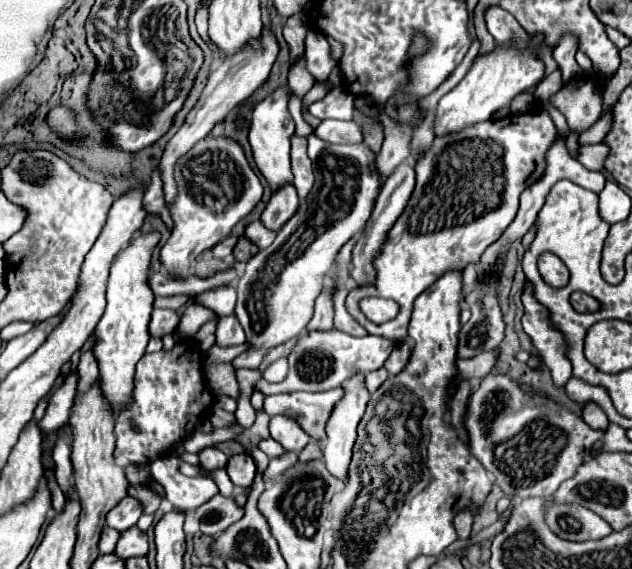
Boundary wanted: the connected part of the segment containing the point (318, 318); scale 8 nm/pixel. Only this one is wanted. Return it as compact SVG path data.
M323 289L323 293L317 297L315 301L315 315L313 319L309 321L309 327L307 331L313 331L313 329L331 329L333 327L333 301L331 301L331 295L335 291L331 289Z

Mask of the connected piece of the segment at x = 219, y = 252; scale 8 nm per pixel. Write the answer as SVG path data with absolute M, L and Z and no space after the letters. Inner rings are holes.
M231 235L231 237L223 239L221 243L217 243L217 247L211 247L211 255L213 255L215 259L227 259L227 257L231 255L235 243L237 243L237 237Z

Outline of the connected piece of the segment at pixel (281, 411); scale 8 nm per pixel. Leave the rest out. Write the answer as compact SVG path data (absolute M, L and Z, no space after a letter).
M343 387L323 392L287 392L275 397L267 397L263 409L267 415L285 415L299 423L311 439L321 441L326 438L326 423L337 401L345 395Z

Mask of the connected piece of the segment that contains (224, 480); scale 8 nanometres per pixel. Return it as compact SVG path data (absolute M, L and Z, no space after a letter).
M217 469L217 471L213 473L213 479L215 479L215 483L217 483L221 495L225 495L225 491L233 491L233 483L229 481L225 469Z

